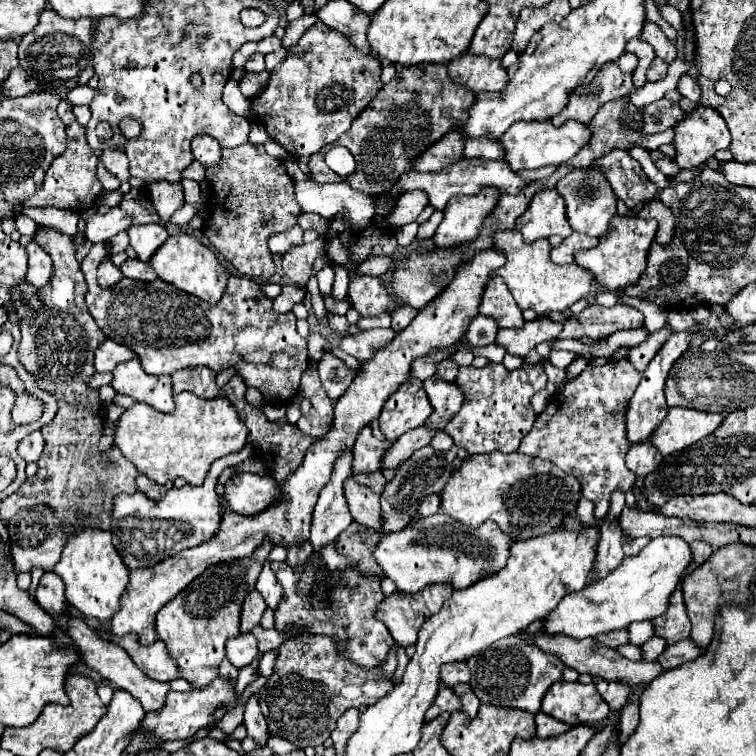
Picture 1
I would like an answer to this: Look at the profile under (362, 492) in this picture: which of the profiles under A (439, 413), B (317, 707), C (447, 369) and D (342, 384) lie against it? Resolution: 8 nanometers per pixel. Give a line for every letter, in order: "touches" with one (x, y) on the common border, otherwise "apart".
A: apart
B: apart
C: apart
D: apart

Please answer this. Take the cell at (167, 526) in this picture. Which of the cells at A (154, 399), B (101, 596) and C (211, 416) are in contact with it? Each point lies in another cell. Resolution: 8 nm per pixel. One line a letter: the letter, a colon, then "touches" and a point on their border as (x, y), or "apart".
A: apart
B: touches (118, 552)
C: touches (211, 464)

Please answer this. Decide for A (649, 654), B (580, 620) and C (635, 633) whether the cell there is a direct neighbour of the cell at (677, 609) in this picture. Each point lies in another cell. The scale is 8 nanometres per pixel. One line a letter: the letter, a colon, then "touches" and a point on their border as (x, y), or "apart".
A: touches (662, 637)
B: touches (668, 604)
C: touches (653, 627)

